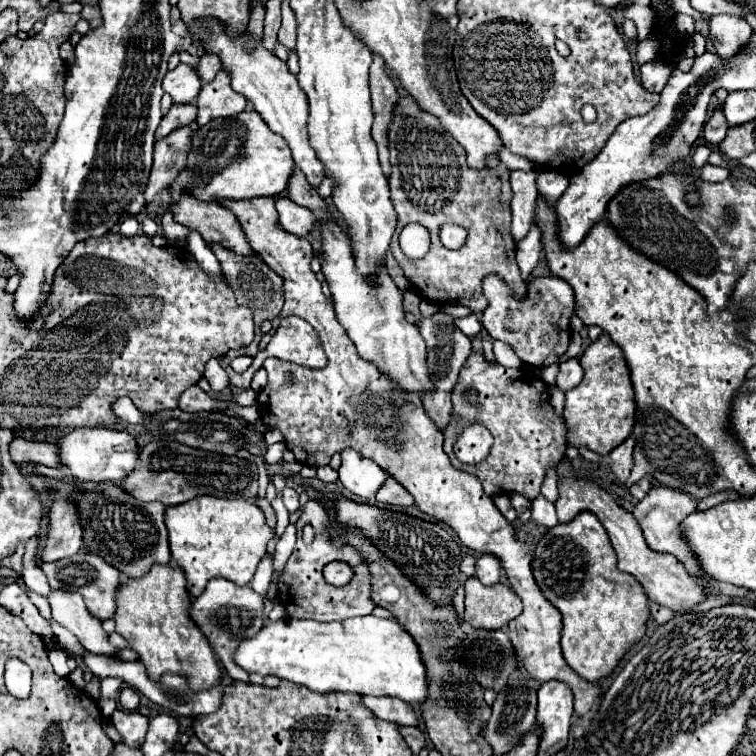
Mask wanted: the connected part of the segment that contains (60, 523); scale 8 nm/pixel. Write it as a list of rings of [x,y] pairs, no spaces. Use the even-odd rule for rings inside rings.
[[[54,501],[48,513],[48,537],[40,561],[52,563],[62,557],[72,557],[82,547],[82,527],[76,507],[66,501]]]

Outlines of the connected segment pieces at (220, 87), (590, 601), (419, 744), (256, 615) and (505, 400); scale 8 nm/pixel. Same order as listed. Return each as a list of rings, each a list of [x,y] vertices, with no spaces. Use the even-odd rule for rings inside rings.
[[[224,69],[218,71],[218,77],[214,77],[212,83],[206,83],[198,95],[198,117],[196,121],[200,125],[210,123],[216,117],[232,117],[246,109],[246,99],[234,93],[230,87],[230,77]]]
[[[582,511],[574,521],[558,523],[542,535],[534,549],[532,573],[544,597],[562,613],[562,653],[566,663],[584,679],[600,681],[610,675],[618,659],[622,659],[622,655],[646,633],[646,621],[650,617],[648,597],[634,577],[616,567],[616,553],[610,539],[598,517],[590,511]]]
[[[400,727],[400,733],[402,733],[402,737],[406,739],[406,743],[408,743],[408,747],[412,749],[412,753],[420,753],[420,749],[422,749],[424,743],[426,743],[424,733],[422,733],[418,727]]]
[[[213,578],[208,582],[206,591],[190,603],[190,617],[210,641],[228,675],[236,681],[248,681],[248,673],[234,665],[234,649],[238,649],[240,641],[244,641],[246,637],[254,637],[254,633],[262,629],[262,597],[250,585],[238,587],[224,578]]]
[[[474,339],[472,353],[466,359],[466,365],[462,365],[458,385],[452,389],[452,405],[452,411],[460,415],[464,423],[482,423],[496,439],[496,451],[492,451],[480,465],[468,467],[456,457],[452,465],[476,475],[484,493],[490,497],[514,491],[528,499],[538,497],[546,469],[558,465],[566,453],[566,427],[550,403],[548,385],[540,377],[532,377],[522,369],[506,369],[498,363],[486,361],[480,339]],[[468,387],[480,393],[480,405],[474,409],[462,399],[462,393]]]

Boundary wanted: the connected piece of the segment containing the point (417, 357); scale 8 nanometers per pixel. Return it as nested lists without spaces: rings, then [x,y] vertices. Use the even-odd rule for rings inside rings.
[[[334,219],[324,221],[322,235],[322,271],[332,291],[338,321],[348,331],[360,357],[370,361],[378,371],[386,373],[386,377],[390,377],[390,381],[394,381],[400,389],[406,389],[406,393],[418,393],[424,397],[430,389],[434,389],[434,383],[430,381],[430,371],[426,369],[424,339],[418,327],[404,319],[402,291],[384,269],[372,279],[366,279],[356,271],[350,241]]]

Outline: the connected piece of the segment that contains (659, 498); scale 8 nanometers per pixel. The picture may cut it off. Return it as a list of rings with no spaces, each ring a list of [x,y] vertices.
[[[652,487],[648,491],[648,495],[638,501],[638,505],[634,507],[634,517],[646,537],[646,543],[650,545],[650,549],[654,551],[662,551],[662,553],[672,553],[680,563],[684,563],[686,571],[690,575],[696,575],[696,577],[702,577],[702,571],[698,567],[698,563],[694,561],[694,555],[690,553],[690,547],[678,537],[678,525],[684,517],[688,517],[692,511],[696,509],[696,499],[678,491],[678,489],[670,489],[670,487]]]

